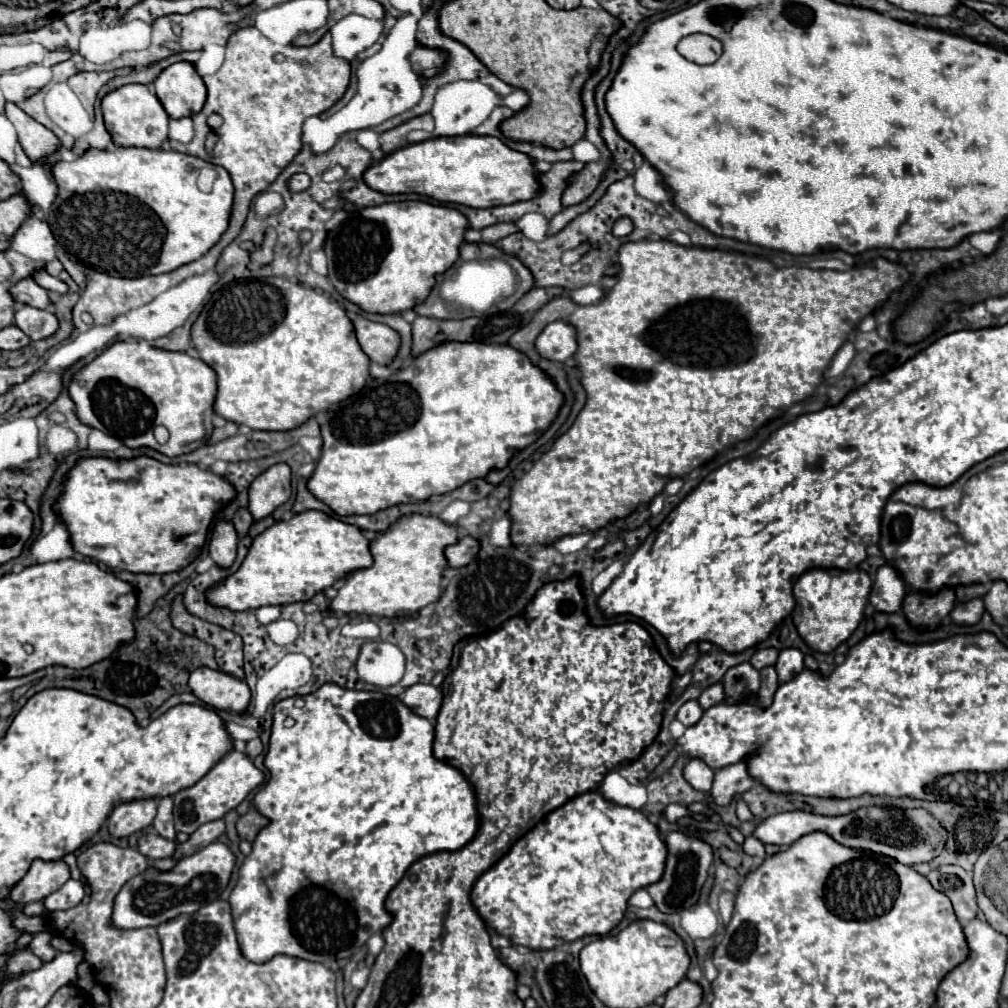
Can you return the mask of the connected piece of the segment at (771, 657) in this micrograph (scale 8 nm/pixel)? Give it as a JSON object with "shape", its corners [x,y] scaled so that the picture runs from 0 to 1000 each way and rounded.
{"shape":[[[754,644],[754,646],[750,646],[750,648],[746,650],[744,660],[754,666],[754,664],[758,664],[758,662],[770,660],[770,656],[772,656],[772,646],[770,646],[770,644]]]}

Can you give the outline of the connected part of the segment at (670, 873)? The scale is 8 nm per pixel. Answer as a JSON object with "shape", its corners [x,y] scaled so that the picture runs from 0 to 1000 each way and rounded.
{"shape":[[[669,824],[669,826],[661,828],[661,840],[663,840],[661,864],[659,864],[657,872],[649,878],[643,878],[641,884],[645,886],[649,898],[657,906],[675,906],[675,904],[690,898],[694,892],[694,884],[702,870],[702,862],[706,858],[706,840],[698,832],[679,828],[677,824]]]}

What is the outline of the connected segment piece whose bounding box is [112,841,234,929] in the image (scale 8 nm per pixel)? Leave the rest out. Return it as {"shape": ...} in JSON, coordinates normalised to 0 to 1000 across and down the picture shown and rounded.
{"shape":[[[214,834],[204,838],[202,842],[187,848],[175,856],[169,864],[159,864],[155,860],[147,860],[143,866],[131,870],[113,894],[111,914],[119,922],[137,922],[137,920],[157,920],[163,914],[181,908],[192,906],[194,902],[214,894],[218,886],[224,882],[228,868],[232,862],[232,848],[230,844]]]}

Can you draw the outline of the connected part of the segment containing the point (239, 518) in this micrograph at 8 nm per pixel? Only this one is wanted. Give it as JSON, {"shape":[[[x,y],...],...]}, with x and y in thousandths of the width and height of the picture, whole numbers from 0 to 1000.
{"shape":[[[238,505],[234,511],[232,511],[232,525],[236,529],[236,533],[242,533],[246,531],[246,525],[250,523],[250,511],[246,505]]]}

